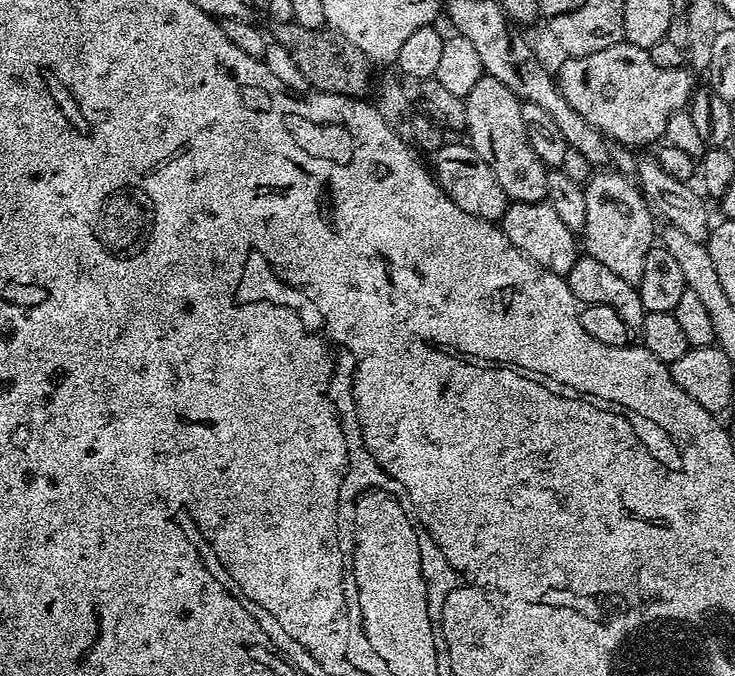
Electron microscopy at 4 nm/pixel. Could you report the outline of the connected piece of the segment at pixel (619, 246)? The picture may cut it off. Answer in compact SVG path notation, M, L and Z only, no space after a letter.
M596 170L584 184L584 231L582 233L583 251L598 262L603 262L618 278L626 278L626 282L639 285L642 278L642 265L646 262L646 254L654 246L654 213L644 201L644 194L637 183L630 177L624 177L615 170Z

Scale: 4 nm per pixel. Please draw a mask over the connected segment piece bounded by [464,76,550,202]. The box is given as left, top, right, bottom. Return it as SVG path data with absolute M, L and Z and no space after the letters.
M483 76L470 90L470 94L464 97L466 106L466 140L494 170L494 178L498 178L502 190L512 202L544 202L548 199L546 190L546 178L549 169L534 154L534 146L530 146L530 138L526 138L526 122L522 122L522 101L513 92L506 90L498 78Z

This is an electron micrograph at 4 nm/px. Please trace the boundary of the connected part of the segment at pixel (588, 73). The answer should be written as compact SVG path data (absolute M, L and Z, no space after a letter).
M627 42L606 46L598 54L573 56L558 71L560 93L609 141L639 150L643 144L655 145L666 130L670 114L689 107L694 91L693 73L687 67L654 66L647 48Z

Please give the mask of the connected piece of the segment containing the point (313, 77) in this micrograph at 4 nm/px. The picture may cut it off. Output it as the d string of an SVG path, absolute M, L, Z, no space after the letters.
M294 22L275 25L272 31L273 41L290 52L294 64L315 91L357 98L365 97L371 91L374 82L371 60L342 34L327 26L311 30Z

